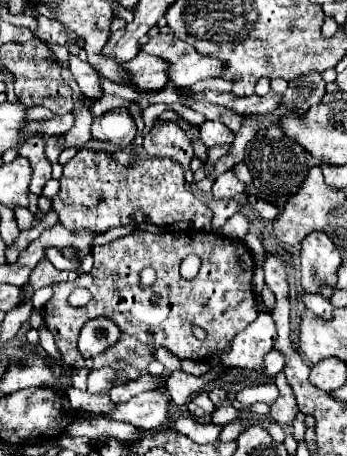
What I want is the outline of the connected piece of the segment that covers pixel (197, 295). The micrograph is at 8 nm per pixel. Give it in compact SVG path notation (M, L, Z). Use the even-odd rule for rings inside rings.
M195 227L173 233L135 231L107 245L97 245L93 257L95 267L75 281L55 285L55 295L45 305L45 325L55 337L61 359L71 367L97 369L109 365L117 369L117 361L125 359L141 371L147 369L153 347L167 347L177 357L205 359L209 353L229 349L233 337L257 319L255 291L251 287L255 261L243 241L231 241ZM189 253L195 253L201 259L201 269L195 279L185 281L179 275L179 263ZM145 269L153 269L153 275L143 275ZM75 287L89 289L91 301L85 307L71 307L67 303L67 297ZM155 293L159 293L157 305L151 303ZM95 317L111 319L121 329L121 337L103 353L85 359L77 349L77 339L85 323ZM191 325L203 327L207 337L199 341L193 335Z

